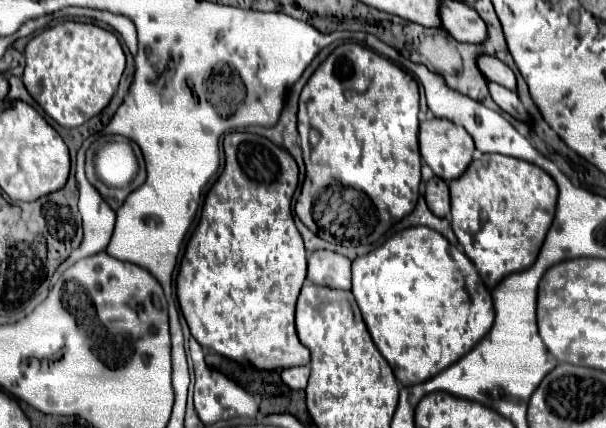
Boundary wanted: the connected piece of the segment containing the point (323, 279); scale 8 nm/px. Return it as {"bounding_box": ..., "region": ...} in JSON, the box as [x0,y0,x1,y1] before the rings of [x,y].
{"bounding_box":[307,250,351,290],"region":[[[331,250],[311,252],[307,278],[317,286],[351,290],[351,260]]]}

